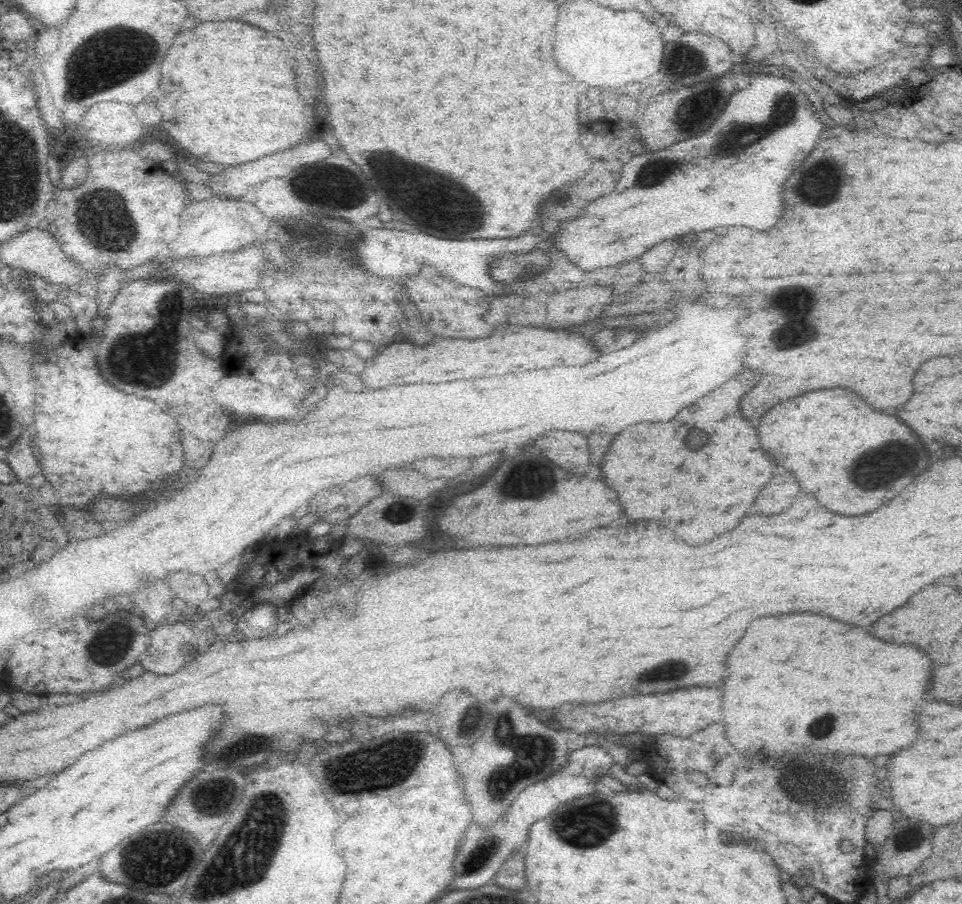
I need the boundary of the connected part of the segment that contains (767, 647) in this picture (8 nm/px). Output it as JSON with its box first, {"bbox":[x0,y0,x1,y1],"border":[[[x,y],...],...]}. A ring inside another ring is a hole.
{"bbox":[722,612,930,758],"border":[[[796,612],[796,614],[782,614],[782,616],[770,616],[770,618],[758,618],[758,620],[754,620],[754,622],[750,622],[750,628],[746,630],[746,636],[736,644],[736,648],[730,652],[730,656],[728,656],[728,678],[726,678],[726,690],[724,690],[724,712],[722,712],[722,716],[724,716],[724,722],[726,722],[726,726],[728,726],[728,738],[730,738],[730,742],[734,744],[736,750],[740,750],[742,753],[746,754],[754,754],[758,755],[758,752],[762,752],[762,754],[774,754],[774,756],[782,756],[782,754],[788,754],[788,752],[800,752],[804,746],[810,746],[810,750],[818,750],[818,752],[848,752],[848,754],[862,754],[862,756],[868,756],[868,758],[872,758],[872,756],[878,756],[878,754],[894,754],[894,752],[898,752],[898,750],[902,750],[902,748],[906,748],[906,746],[910,746],[912,742],[914,742],[914,738],[916,738],[916,730],[918,730],[918,724],[912,724],[912,722],[916,722],[916,714],[914,714],[914,710],[916,710],[916,706],[918,706],[918,702],[926,696],[926,692],[928,692],[928,688],[930,688],[930,656],[928,654],[924,654],[924,652],[920,652],[916,646],[904,646],[904,644],[884,644],[884,642],[880,642],[880,640],[876,640],[874,636],[870,636],[868,632],[864,632],[864,628],[856,628],[856,626],[848,626],[848,624],[844,624],[844,622],[838,622],[838,620],[828,620],[826,616],[822,616],[822,614],[810,614],[810,612]]]}

